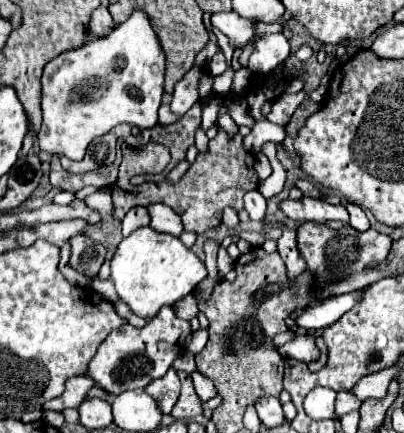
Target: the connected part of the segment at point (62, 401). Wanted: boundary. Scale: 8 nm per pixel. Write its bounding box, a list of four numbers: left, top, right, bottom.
[44,376,96,412]

